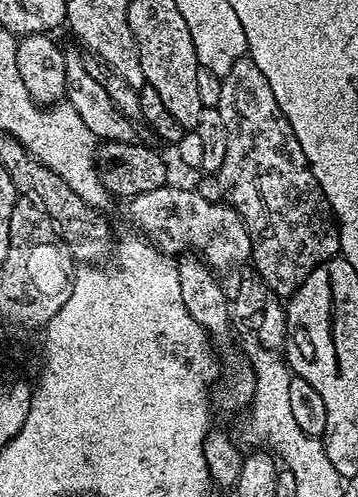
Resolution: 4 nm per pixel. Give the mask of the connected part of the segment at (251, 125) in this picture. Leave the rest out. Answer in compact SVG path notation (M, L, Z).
M244 56L232 63L232 71L221 79L220 99L216 107L220 111L220 119L224 119L224 131L228 131L228 152L212 179L215 187L223 193L221 196L242 216L250 236L249 260L254 272L279 299L288 299L318 265L339 256L336 218L320 183L316 183L316 175L312 175L308 159L280 103L276 103L276 95L272 95L272 87L268 87L268 79L264 79L264 71L260 71L249 56Z

